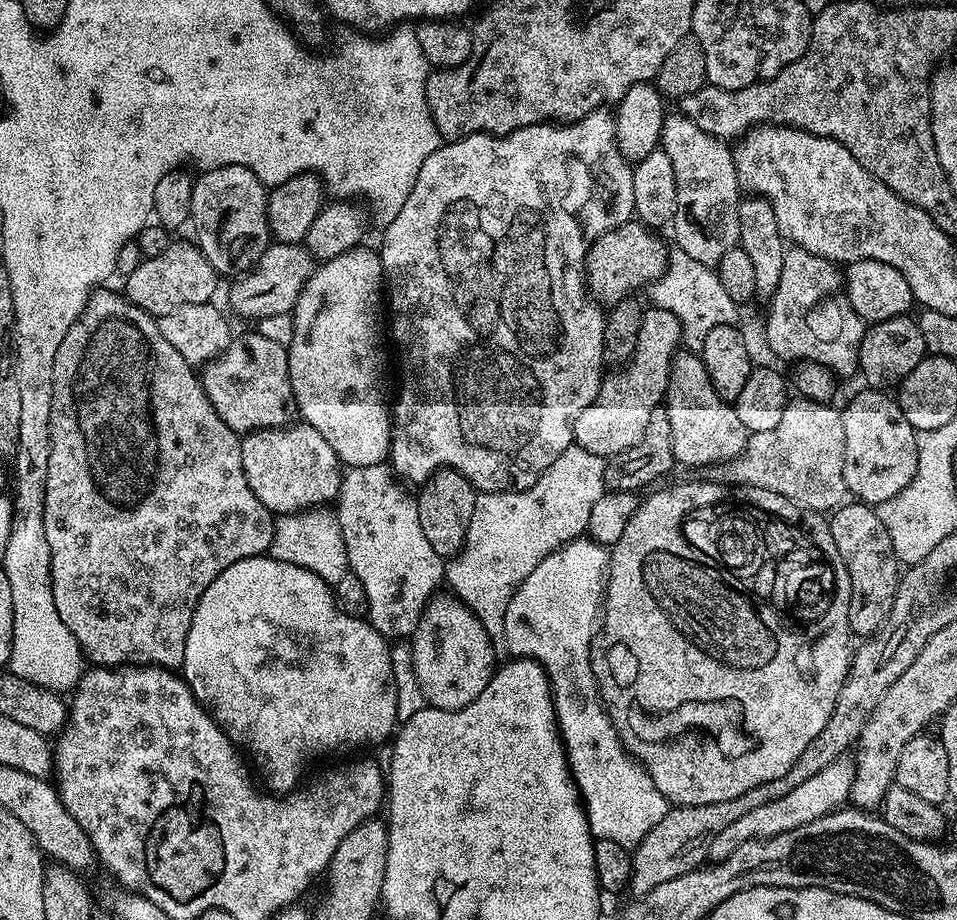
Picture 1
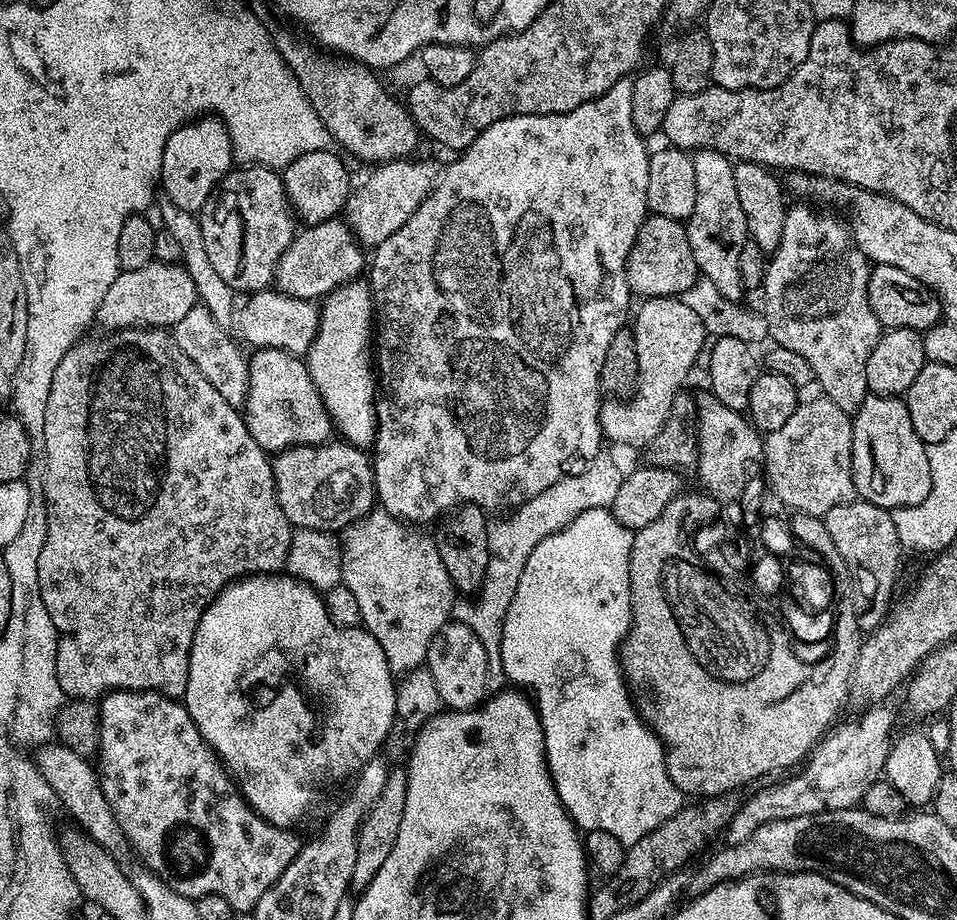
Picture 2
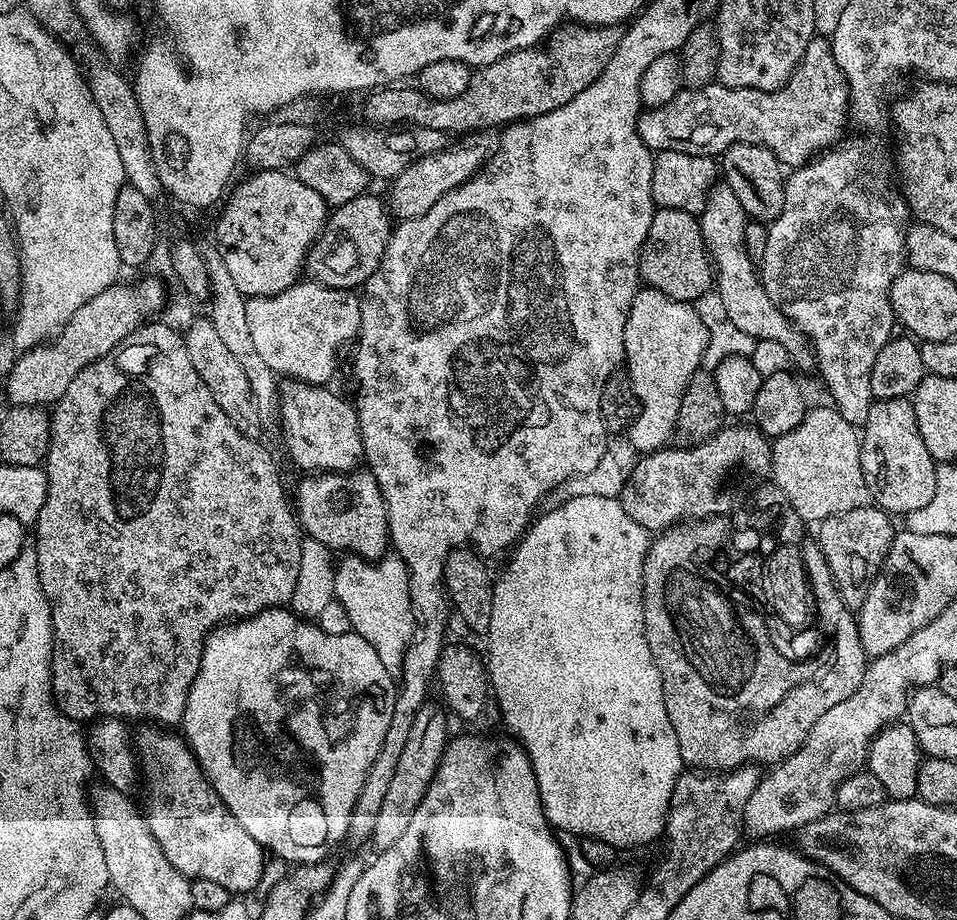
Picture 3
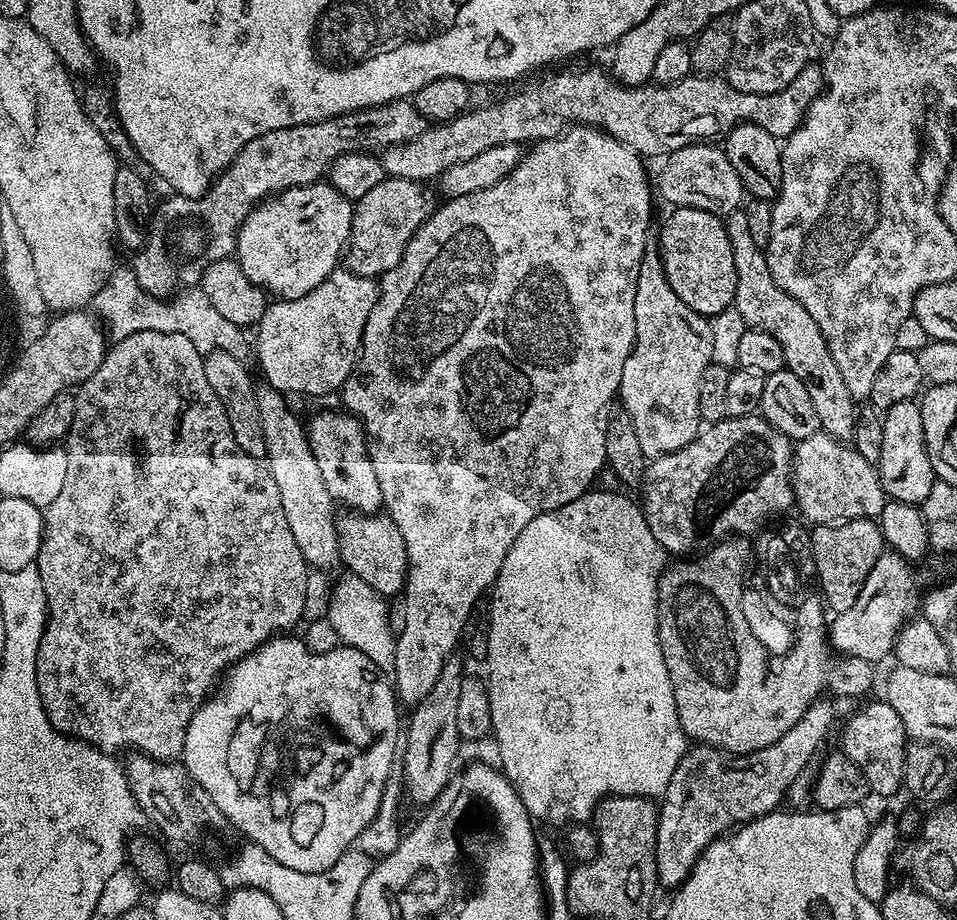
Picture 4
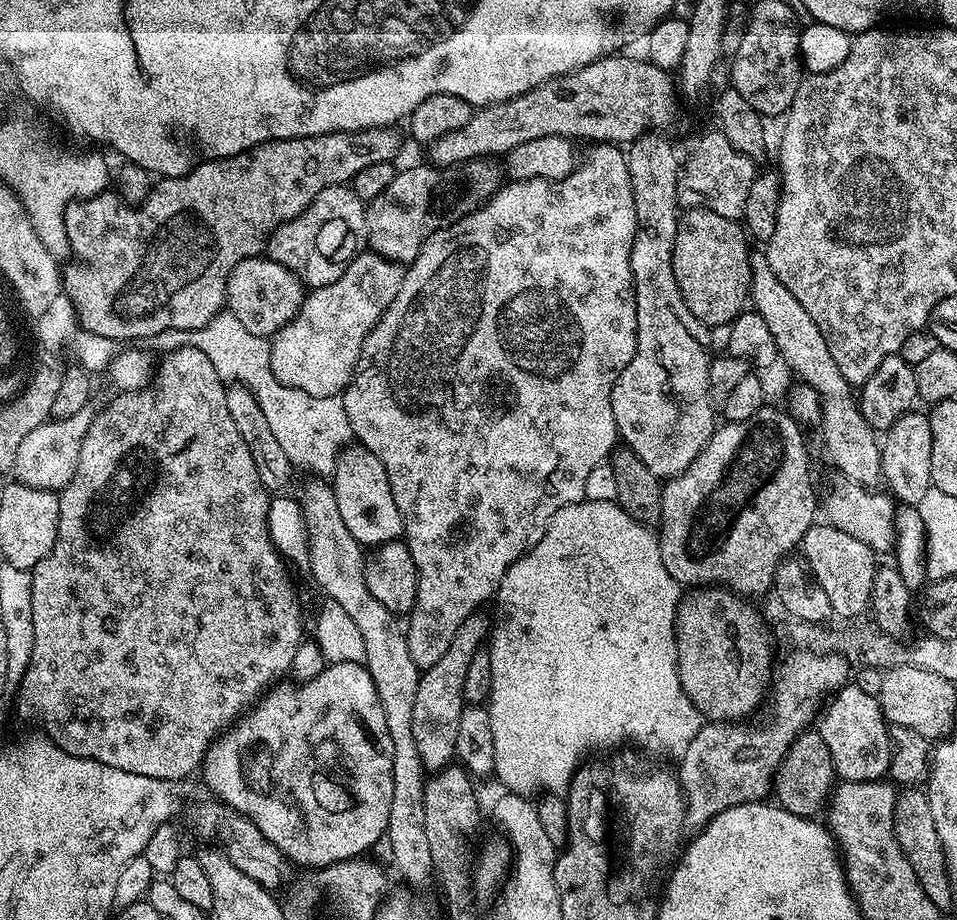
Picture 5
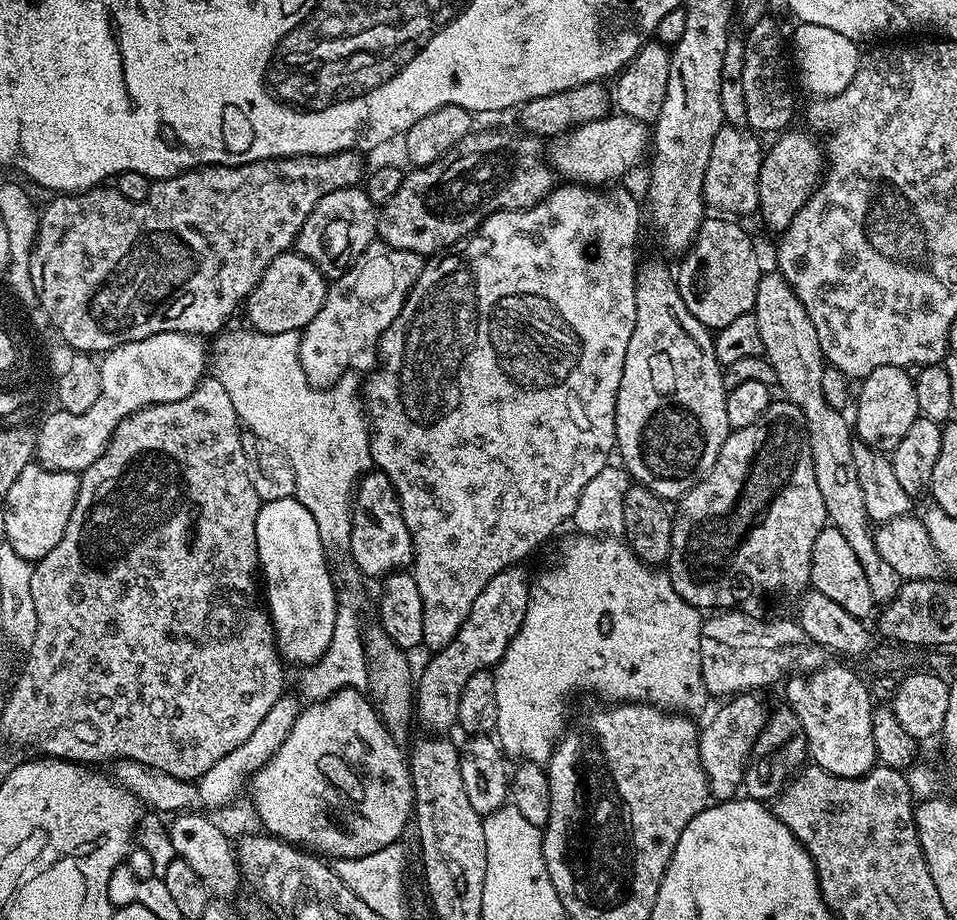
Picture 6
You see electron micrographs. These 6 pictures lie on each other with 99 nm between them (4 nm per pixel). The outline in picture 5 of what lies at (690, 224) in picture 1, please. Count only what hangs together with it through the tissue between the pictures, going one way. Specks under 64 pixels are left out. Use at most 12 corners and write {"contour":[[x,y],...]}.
{"contour":[[752,252],[750,304],[797,377],[820,395],[845,478],[885,483],[857,393],[806,306]]}

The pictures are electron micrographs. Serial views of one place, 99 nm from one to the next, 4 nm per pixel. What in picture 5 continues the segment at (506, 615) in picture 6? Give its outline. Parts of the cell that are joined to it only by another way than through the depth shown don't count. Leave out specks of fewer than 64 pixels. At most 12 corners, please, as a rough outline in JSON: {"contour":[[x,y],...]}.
{"contour":[[472,613],[415,695],[414,739],[429,773],[453,763],[470,658],[489,639]]}

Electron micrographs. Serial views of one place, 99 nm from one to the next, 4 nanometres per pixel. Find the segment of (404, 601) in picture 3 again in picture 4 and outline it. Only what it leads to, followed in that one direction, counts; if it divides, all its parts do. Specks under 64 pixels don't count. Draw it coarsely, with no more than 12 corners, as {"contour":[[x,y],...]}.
{"contour":[[345,573],[326,619],[345,646],[388,674],[395,631],[387,601]]}

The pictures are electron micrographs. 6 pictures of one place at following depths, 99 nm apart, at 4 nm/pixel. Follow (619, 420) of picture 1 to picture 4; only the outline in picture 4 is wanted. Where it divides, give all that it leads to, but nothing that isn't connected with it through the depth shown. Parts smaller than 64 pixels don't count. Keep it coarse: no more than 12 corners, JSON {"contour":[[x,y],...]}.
{"contour":[[646,242],[618,400],[655,458],[701,432],[709,317]]}

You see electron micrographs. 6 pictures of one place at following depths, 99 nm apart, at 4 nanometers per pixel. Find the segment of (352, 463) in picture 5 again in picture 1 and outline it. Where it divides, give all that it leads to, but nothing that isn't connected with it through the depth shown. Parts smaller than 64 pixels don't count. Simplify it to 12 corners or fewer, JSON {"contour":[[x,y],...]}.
{"contour":[[258,330],[202,368],[238,434],[297,415],[288,349]]}

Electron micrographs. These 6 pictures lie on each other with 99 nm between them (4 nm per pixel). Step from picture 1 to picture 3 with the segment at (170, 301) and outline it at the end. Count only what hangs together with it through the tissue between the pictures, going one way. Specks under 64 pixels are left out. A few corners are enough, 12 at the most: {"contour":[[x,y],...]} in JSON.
{"contour":[[156,280],[111,284],[53,348],[13,372],[12,399],[55,405],[86,366],[166,307]]}

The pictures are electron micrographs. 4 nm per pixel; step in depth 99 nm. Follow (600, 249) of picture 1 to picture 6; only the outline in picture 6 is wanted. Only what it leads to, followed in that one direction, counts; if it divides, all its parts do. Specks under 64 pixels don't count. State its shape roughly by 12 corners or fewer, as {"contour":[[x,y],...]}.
{"contour":[[701,222],[680,292],[709,330],[755,309],[762,267],[740,222]]}

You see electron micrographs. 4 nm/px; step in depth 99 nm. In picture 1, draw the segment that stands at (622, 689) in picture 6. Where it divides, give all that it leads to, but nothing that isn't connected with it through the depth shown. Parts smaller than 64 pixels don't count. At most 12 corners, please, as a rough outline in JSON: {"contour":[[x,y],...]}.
{"contour":[[563,544],[506,606],[503,647],[546,670],[596,840],[632,850],[668,799],[592,669],[609,549]]}

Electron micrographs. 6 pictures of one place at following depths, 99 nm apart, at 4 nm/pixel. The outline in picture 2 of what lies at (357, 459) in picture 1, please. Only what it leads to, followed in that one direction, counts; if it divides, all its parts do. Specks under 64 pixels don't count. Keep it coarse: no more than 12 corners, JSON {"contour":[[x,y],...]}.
{"contour":[[371,287],[323,297],[306,363],[335,431],[376,439]]}

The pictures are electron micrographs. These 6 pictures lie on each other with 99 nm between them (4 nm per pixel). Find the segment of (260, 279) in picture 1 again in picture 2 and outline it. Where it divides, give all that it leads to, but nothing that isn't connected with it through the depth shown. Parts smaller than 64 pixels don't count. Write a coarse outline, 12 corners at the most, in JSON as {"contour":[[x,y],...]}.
{"contour":[[337,218],[304,226],[274,284],[316,302],[357,279],[365,249]]}

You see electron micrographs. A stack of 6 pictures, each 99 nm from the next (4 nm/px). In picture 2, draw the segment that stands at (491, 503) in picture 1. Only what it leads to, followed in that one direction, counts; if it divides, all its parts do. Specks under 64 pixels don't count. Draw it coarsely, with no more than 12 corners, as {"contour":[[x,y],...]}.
{"contour":[[607,454],[489,527],[478,598],[451,615],[486,650],[486,693],[506,688],[502,622],[534,546],[611,507],[624,472]]}

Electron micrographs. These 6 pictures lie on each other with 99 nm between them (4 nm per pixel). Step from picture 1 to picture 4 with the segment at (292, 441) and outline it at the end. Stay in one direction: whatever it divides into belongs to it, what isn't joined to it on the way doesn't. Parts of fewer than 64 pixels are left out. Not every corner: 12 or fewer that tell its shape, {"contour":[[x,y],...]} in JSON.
{"contour":[[386,514],[336,521],[339,563],[385,598],[408,581],[406,542]]}

